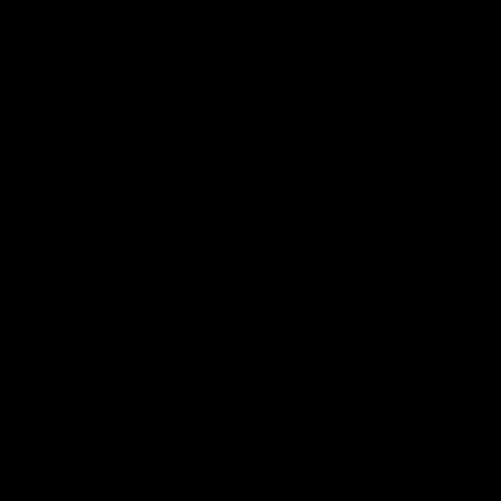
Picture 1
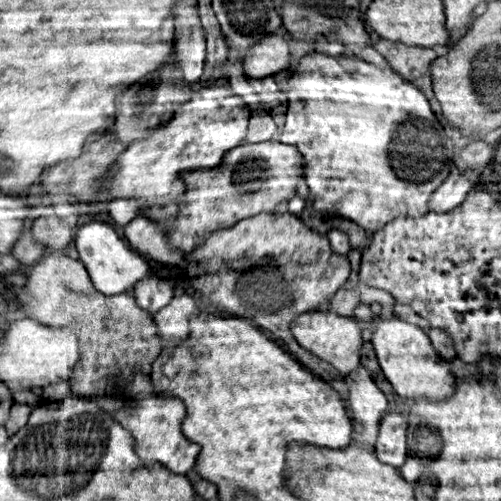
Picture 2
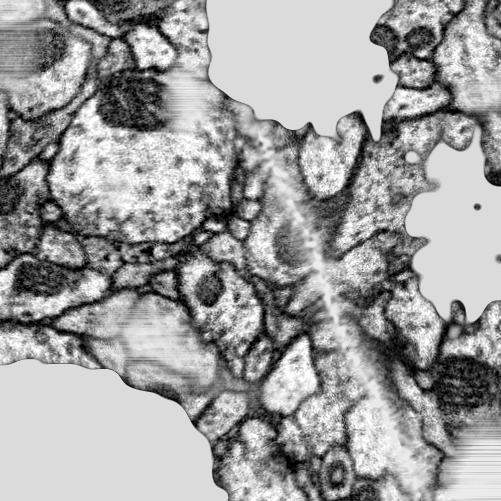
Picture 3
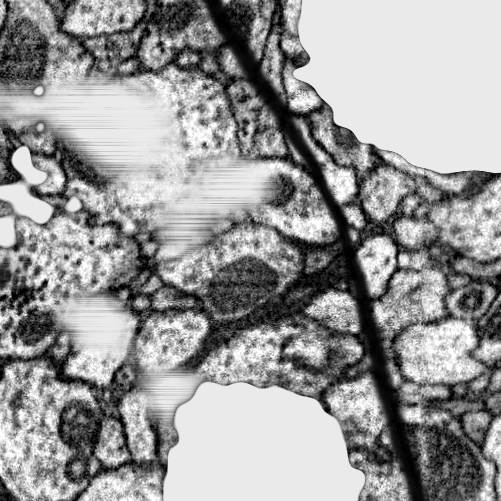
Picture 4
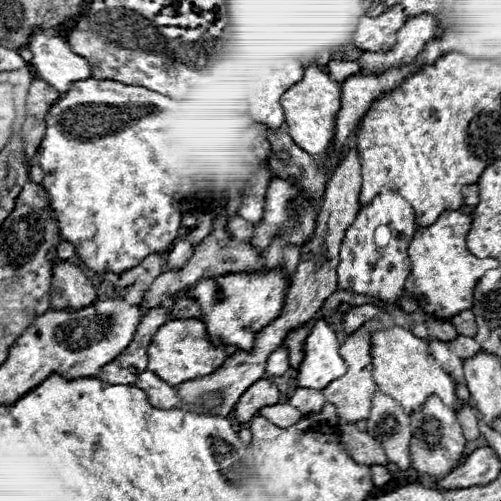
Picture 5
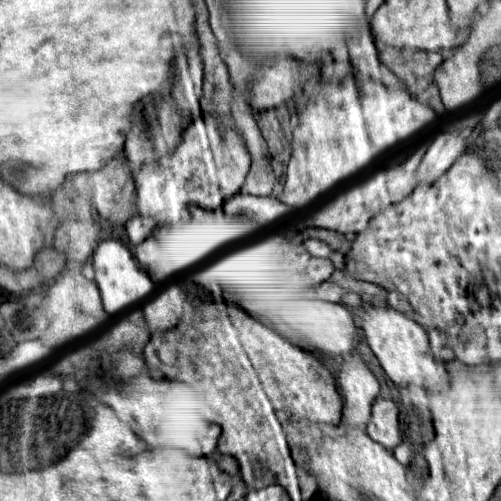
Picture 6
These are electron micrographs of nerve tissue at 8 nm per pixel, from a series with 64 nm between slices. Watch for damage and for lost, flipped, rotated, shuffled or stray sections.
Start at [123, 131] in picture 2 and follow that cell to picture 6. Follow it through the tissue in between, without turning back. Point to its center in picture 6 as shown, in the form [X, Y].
[158, 125]

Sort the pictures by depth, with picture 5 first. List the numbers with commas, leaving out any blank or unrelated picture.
5, 3, 4, 6, 2

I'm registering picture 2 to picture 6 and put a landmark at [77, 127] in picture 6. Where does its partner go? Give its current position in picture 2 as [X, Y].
[64, 113]

